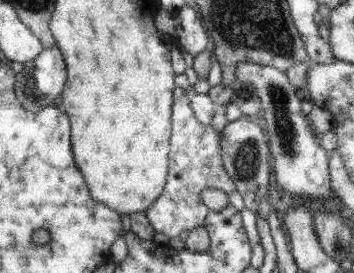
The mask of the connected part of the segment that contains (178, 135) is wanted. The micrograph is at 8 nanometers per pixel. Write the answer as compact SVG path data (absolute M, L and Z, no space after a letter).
M183 87L173 89L173 103L175 103L171 118L173 145L170 151L173 167L167 171L166 185L163 187L162 194L144 212L151 228L167 238L175 237L182 231L190 232L196 227L201 227L199 191L203 189L221 190L227 194L229 203L232 203L235 209L244 208L239 193L235 191L235 184L230 176L226 175L225 165L222 164L222 149L218 142L219 132L214 131L211 125L205 127L199 123L194 108L191 107L191 100Z

